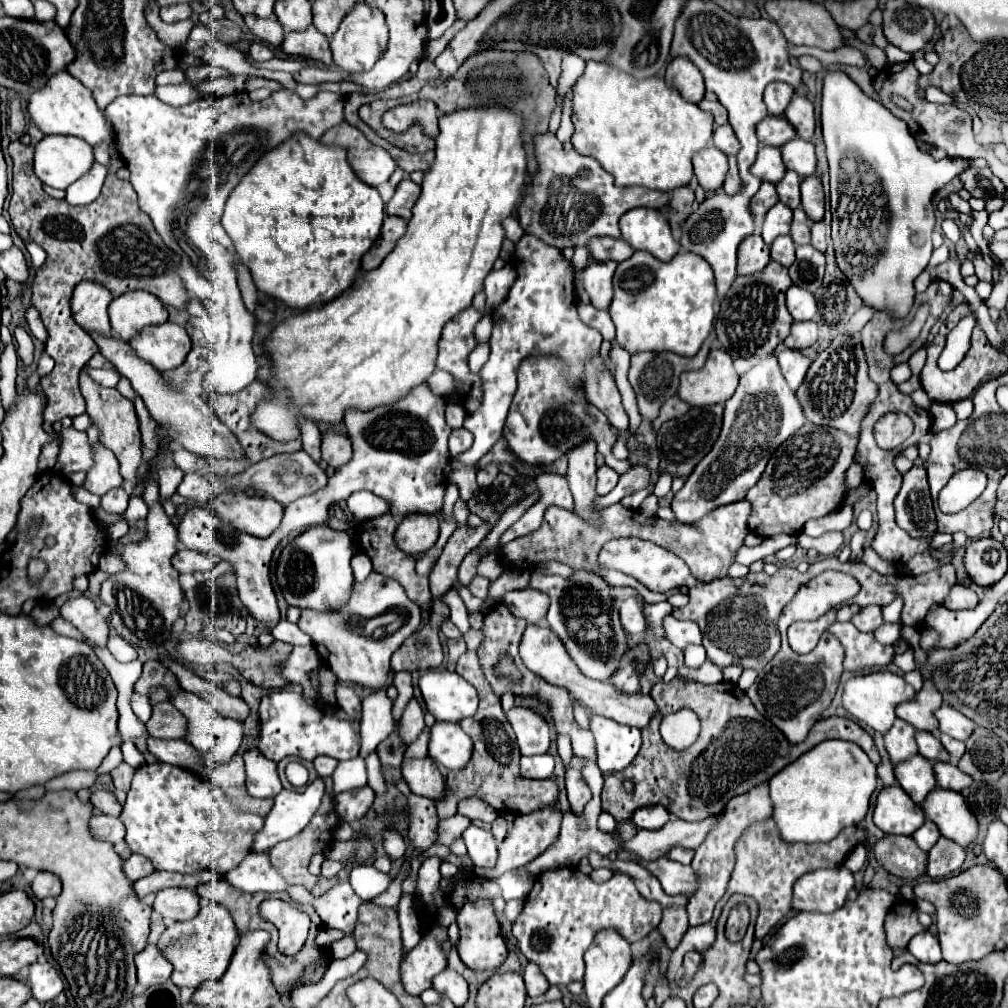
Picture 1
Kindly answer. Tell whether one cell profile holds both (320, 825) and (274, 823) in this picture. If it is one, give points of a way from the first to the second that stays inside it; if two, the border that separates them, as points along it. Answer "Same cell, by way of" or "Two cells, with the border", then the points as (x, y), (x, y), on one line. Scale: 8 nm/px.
Two cells, with the border (269, 850), (283, 840), (289, 840), (293, 836), (298, 836), (299, 832), (302, 832), (311, 823), (311, 818), (319, 811), (323, 798)

